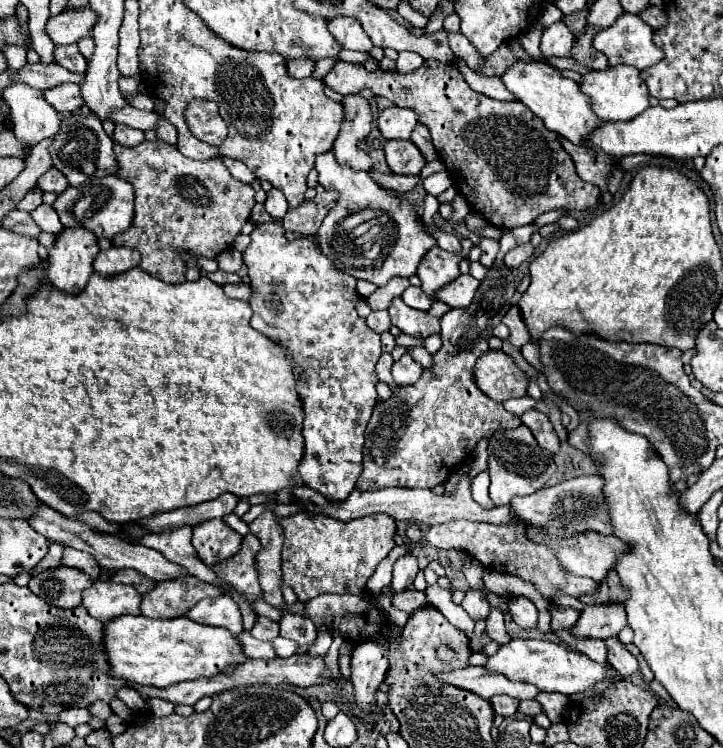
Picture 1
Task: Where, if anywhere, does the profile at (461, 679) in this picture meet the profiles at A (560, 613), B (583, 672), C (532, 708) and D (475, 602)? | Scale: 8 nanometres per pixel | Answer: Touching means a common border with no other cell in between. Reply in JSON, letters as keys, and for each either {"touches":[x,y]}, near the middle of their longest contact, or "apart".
{"A":"apart","B":{"touches":[512,679]},"C":{"touches":[528,699]},"D":"apart"}

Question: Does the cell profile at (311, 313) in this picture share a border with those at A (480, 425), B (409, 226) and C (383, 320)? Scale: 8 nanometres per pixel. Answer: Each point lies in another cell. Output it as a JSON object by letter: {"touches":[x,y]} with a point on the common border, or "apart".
{"A":{"touches":[363,444]},"B":{"touches":[334,264]},"C":{"touches":[370,328]}}

